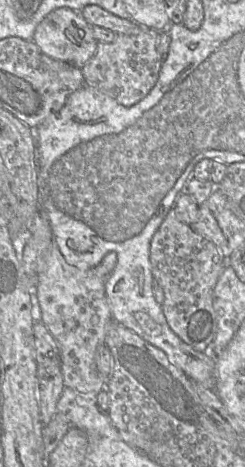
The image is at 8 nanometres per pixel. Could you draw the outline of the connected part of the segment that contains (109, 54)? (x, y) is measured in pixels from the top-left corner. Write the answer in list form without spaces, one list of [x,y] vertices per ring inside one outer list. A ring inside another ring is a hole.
[[[142,28],[138,35],[117,34],[112,43],[98,42],[93,57],[81,68],[85,84],[130,107],[144,99],[156,85],[163,59],[157,51],[159,32]]]

